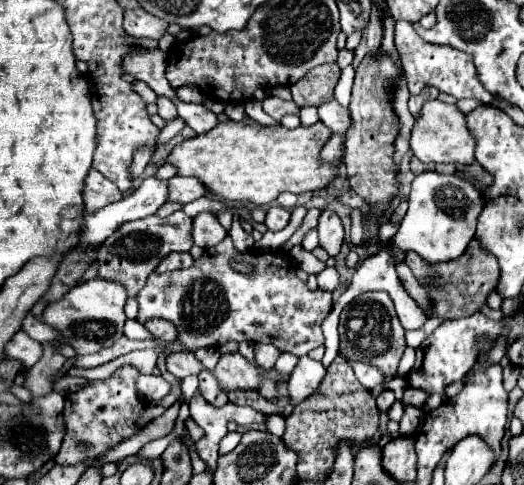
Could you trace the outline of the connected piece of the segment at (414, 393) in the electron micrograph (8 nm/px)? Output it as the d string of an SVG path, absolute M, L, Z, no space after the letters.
M407 388L405 390L405 394L403 394L403 398L401 398L401 404L403 406L415 406L415 408L421 408L423 406L423 402L427 400L427 396L429 394L425 394L423 390L413 390L413 388Z

